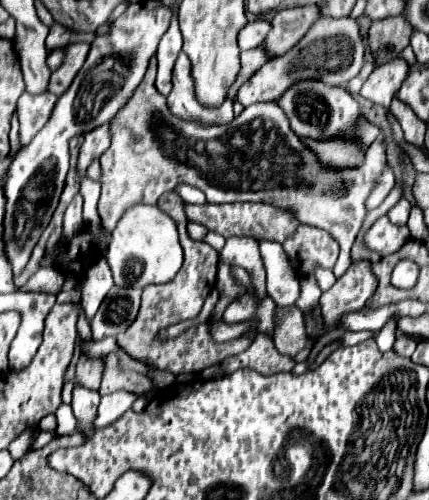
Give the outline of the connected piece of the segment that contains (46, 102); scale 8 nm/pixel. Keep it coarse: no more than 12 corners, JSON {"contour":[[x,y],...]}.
{"contour":[[51,92],[19,98],[19,150],[45,126],[57,102]]}

